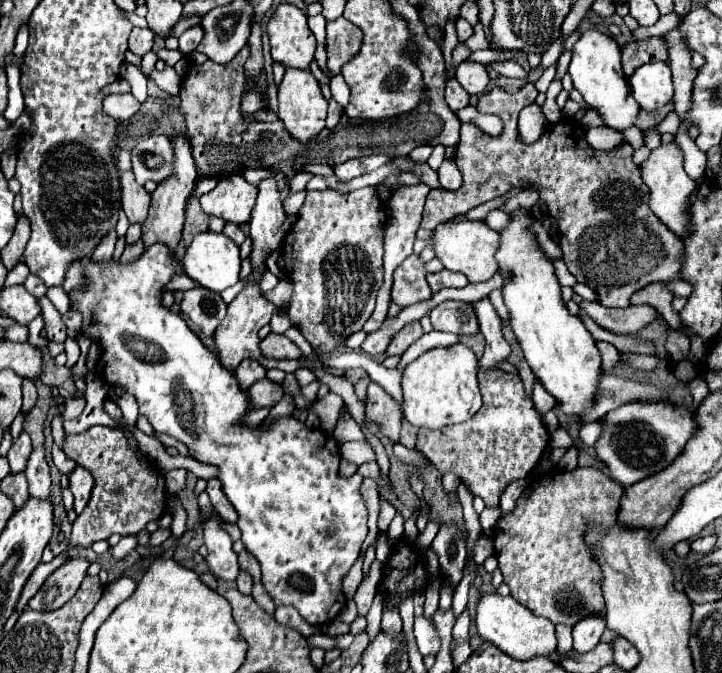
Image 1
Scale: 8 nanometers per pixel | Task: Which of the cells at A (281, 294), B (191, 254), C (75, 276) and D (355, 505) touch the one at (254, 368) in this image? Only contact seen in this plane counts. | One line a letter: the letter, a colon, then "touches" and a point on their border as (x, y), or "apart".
A: apart
B: apart
C: apart
D: touches (237, 383)

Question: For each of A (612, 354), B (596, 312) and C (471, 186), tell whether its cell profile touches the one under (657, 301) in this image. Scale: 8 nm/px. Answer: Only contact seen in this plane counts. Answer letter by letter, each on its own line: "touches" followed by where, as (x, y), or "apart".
A: apart
B: touches (646, 304)
C: touches (643, 288)

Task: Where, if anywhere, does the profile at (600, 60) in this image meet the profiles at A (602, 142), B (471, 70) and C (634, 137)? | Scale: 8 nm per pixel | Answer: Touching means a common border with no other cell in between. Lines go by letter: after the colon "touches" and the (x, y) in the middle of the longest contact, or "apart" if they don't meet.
A: touches (612, 128)
B: apart
C: touches (627, 126)

